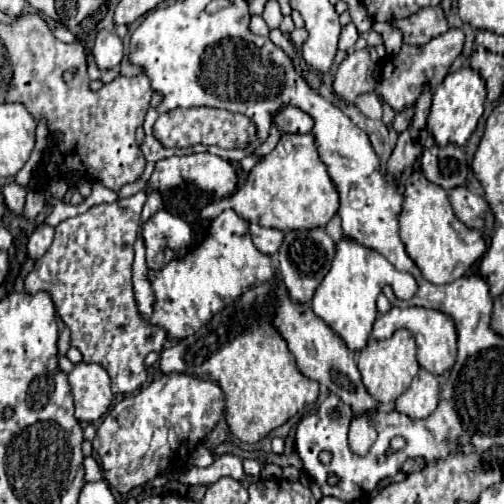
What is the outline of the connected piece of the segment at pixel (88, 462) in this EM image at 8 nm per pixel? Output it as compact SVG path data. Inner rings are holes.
M87 456L85 458L85 480L87 482L99 482L103 476L101 476L101 468L97 464L97 460L93 456Z

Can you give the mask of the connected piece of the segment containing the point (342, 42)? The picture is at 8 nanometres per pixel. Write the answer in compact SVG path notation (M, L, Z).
M353 24L343 26L341 38L339 38L339 50L351 50L357 38L359 38L359 32L357 32L357 28Z

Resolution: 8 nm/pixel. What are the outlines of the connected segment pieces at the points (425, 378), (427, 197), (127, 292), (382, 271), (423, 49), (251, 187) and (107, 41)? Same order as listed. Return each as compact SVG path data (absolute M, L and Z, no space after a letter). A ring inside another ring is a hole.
M421 368L419 374L413 378L409 390L397 398L395 410L411 418L427 418L435 412L437 404L439 404L439 382L431 372Z
M415 170L405 182L399 228L407 254L419 266L421 274L433 284L449 284L461 278L487 248L481 234L467 228L453 214L447 192L437 184L431 184L419 170Z
M139 192L131 198L121 198L113 204L97 204L89 208L85 214L63 220L59 226L55 226L53 244L49 246L45 256L35 262L35 268L25 278L25 290L29 290L29 294L47 292L51 296L57 314L71 330L71 346L79 348L85 362L97 362L107 370L115 394L131 394L147 382L147 370L143 358L147 356L147 352L161 350L167 340L161 328L151 328L151 324L147 324L147 320L139 316L133 298L133 284L131 284L133 244L141 228L139 216L145 198L147 196Z
M341 238L335 244L331 268L313 294L311 308L347 342L351 350L363 350L377 318L375 300L385 284L391 284L395 288L395 294L403 300L409 300L415 294L415 278L411 274L397 272L395 268L391 268L391 264L379 252L361 246L351 238Z
M449 28L447 32L431 38L423 46L411 46L403 44L401 52L395 56L387 56L381 64L381 80L377 86L377 94L385 104L389 104L395 112L401 112L417 102L425 86L437 88L443 78L449 72L451 62L461 54L463 50L463 32L459 28Z
M283 134L277 146L251 168L237 192L219 202L211 202L201 210L200 215L203 218L215 218L227 208L233 208L249 222L257 222L261 226L277 230L325 226L339 208L339 194L331 184L327 166L315 152L313 134Z
M107 30L97 32L95 46L91 52L93 52L93 58L95 58L101 72L105 72L113 66L119 66L119 62L125 56L123 40L115 32L107 32Z

